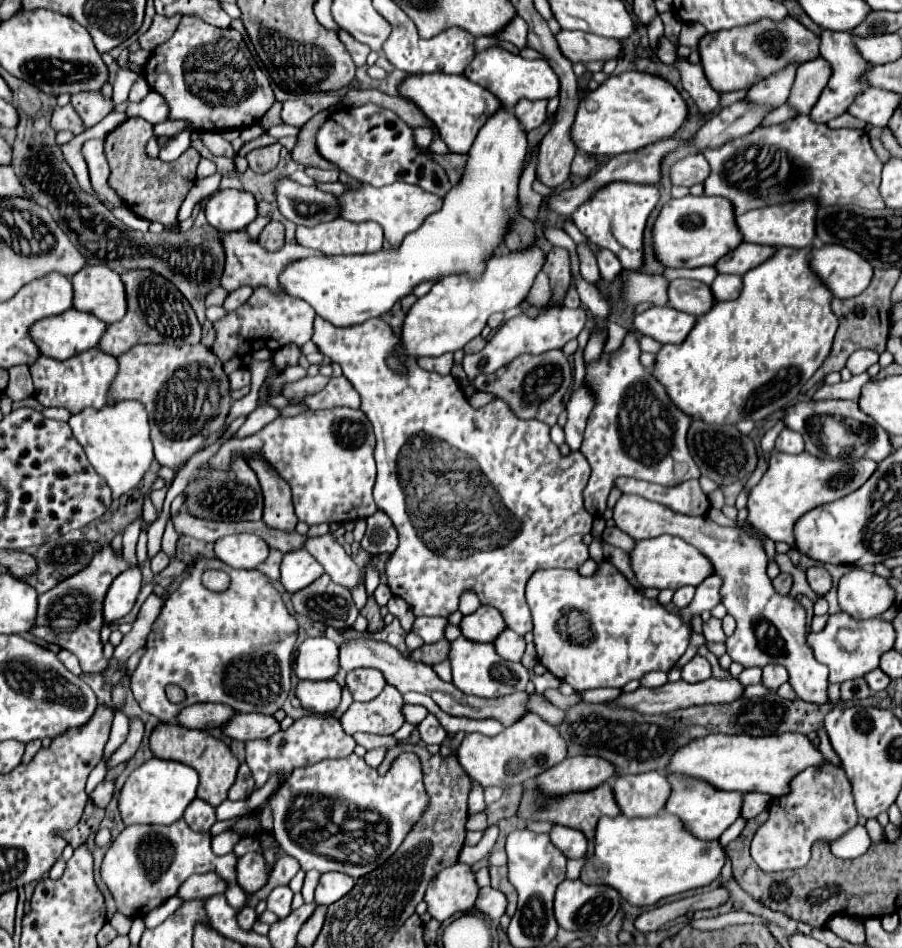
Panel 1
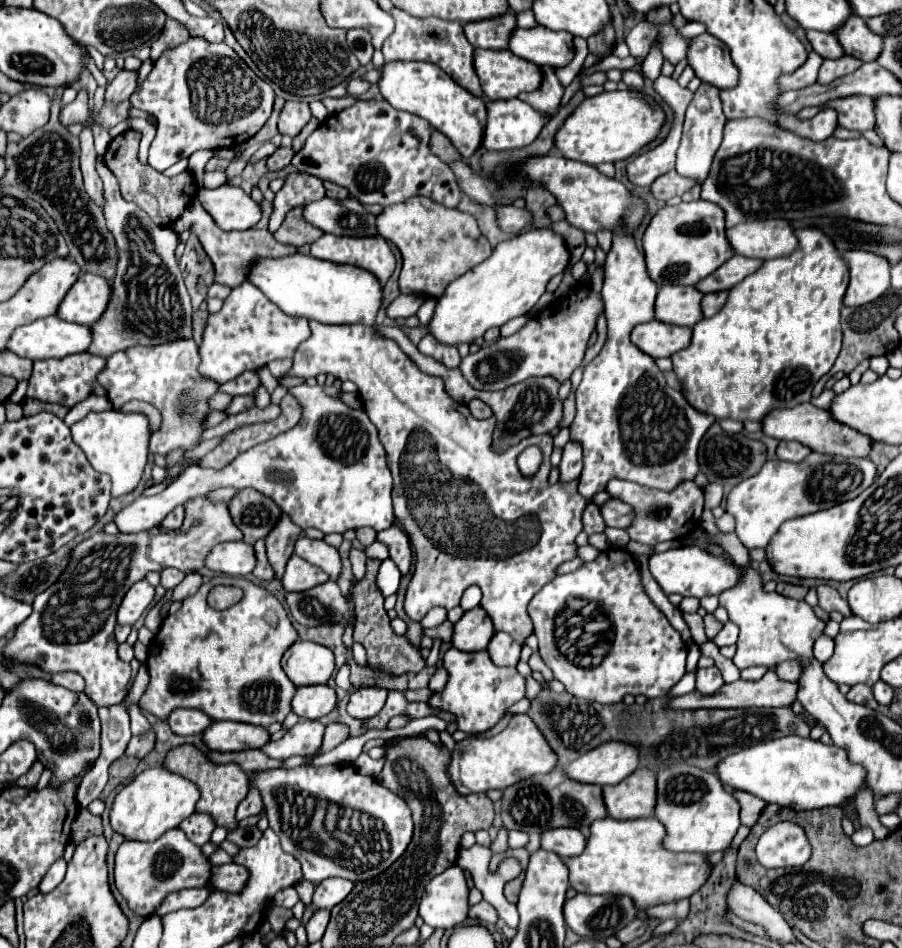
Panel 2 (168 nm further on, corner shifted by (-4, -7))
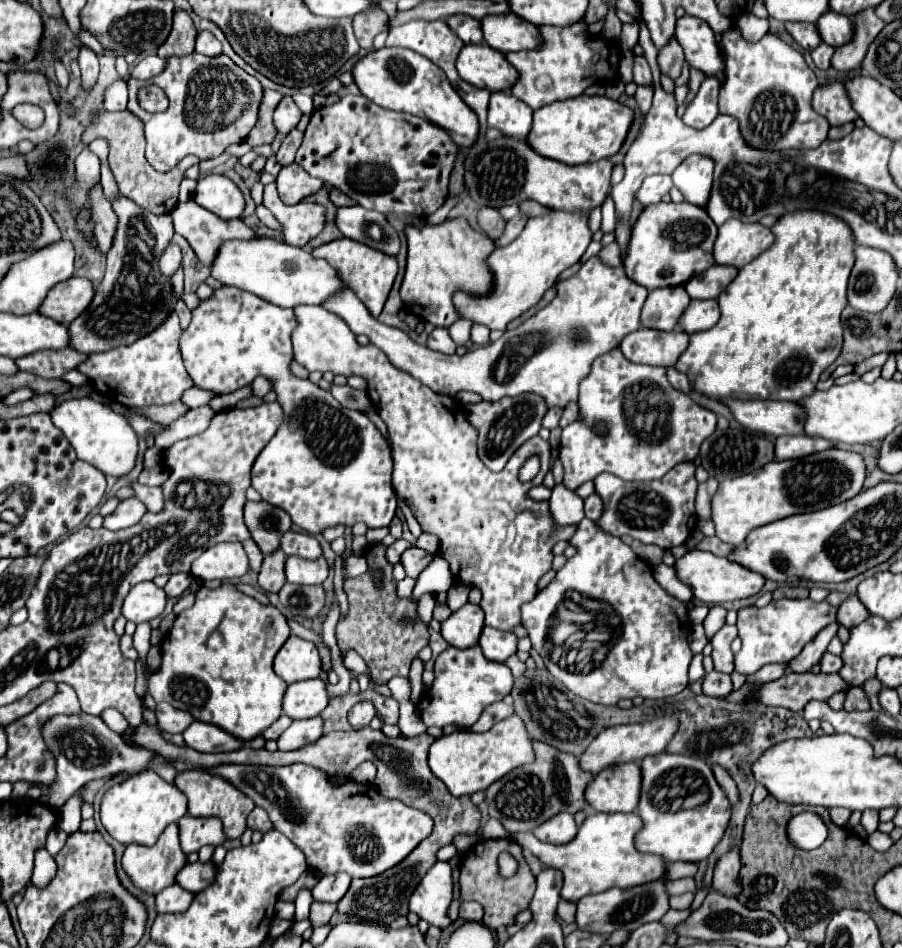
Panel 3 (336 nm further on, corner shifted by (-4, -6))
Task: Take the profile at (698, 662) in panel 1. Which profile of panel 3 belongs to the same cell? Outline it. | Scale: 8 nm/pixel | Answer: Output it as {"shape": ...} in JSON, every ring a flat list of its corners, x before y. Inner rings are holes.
{"shape":[[711,671,705,675,703,679,703,693,709,697,721,697,731,693,731,679,727,673,719,673,719,671]]}

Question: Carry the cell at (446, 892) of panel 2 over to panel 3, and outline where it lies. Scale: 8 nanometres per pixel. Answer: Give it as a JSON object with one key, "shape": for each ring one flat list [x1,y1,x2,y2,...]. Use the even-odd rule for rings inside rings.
{"shape":[[437,861,413,891,409,907,429,925,447,929,451,925,451,919,447,915,451,901,453,901,451,865,447,861]]}

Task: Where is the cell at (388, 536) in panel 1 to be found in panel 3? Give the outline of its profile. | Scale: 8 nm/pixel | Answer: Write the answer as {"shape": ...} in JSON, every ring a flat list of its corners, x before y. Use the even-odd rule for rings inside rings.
{"shape":[[415,545,409,547,409,549,401,555,401,565,403,565,407,577,413,577,413,579,423,571,423,567,425,567,429,561,431,561,431,555,429,555,427,551,415,547]]}

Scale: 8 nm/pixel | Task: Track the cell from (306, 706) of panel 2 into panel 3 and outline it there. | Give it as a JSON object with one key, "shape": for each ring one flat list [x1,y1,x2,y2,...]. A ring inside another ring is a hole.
{"shape":[[321,679,291,683,283,697,283,711,291,719,317,717,327,705,329,705,327,687]]}

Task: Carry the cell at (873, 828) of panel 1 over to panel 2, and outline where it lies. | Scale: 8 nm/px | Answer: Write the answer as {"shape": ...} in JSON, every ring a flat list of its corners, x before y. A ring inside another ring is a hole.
{"shape":[[861,826,861,828,857,828,857,830,853,832,851,840,853,840,855,846,869,846,869,844,873,842,873,832,871,832,871,828]]}

